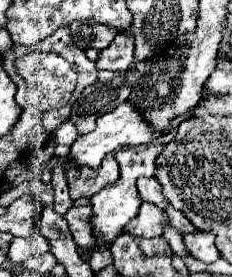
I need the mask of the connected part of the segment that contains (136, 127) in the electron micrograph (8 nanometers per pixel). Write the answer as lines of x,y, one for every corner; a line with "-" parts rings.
127,101
127,103
121,103
115,111
105,113
105,115
99,117
95,131
91,131
91,133
87,133
87,135
81,135
81,137
71,145
71,161
77,163
77,165
87,165
87,167
93,167
93,169
95,169
97,165
101,165
101,161
103,161
103,157
105,157
107,153
113,153
113,151
117,151
117,149
123,147
123,145
143,145
143,143
151,143
151,141
155,141
157,137
169,133
175,125
179,125
181,121
185,121
185,119
189,119
189,117
193,117
193,111
187,111
187,113
183,113
183,115
177,115
177,117
171,121
169,129
165,129
165,131
159,133
157,129
153,129
153,127
145,121
143,113
141,113
133,103
129,103
129,101

